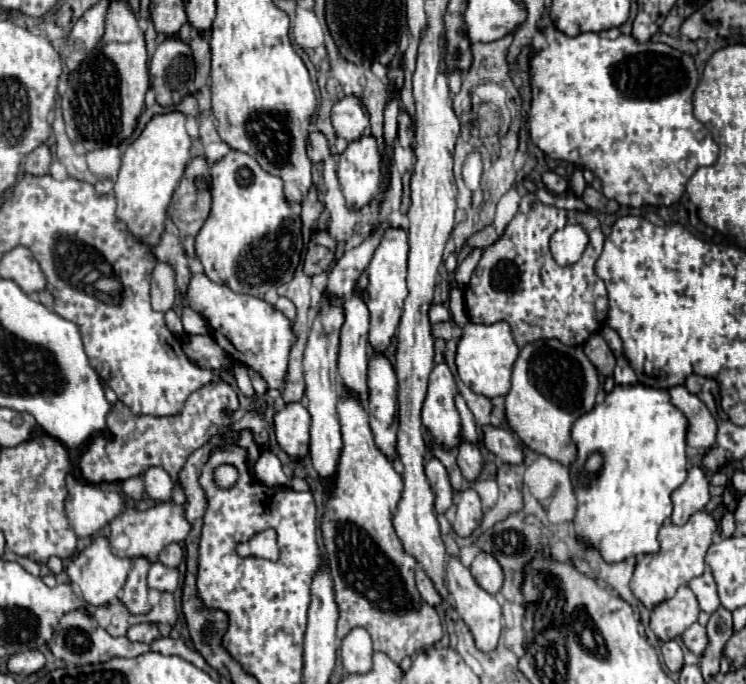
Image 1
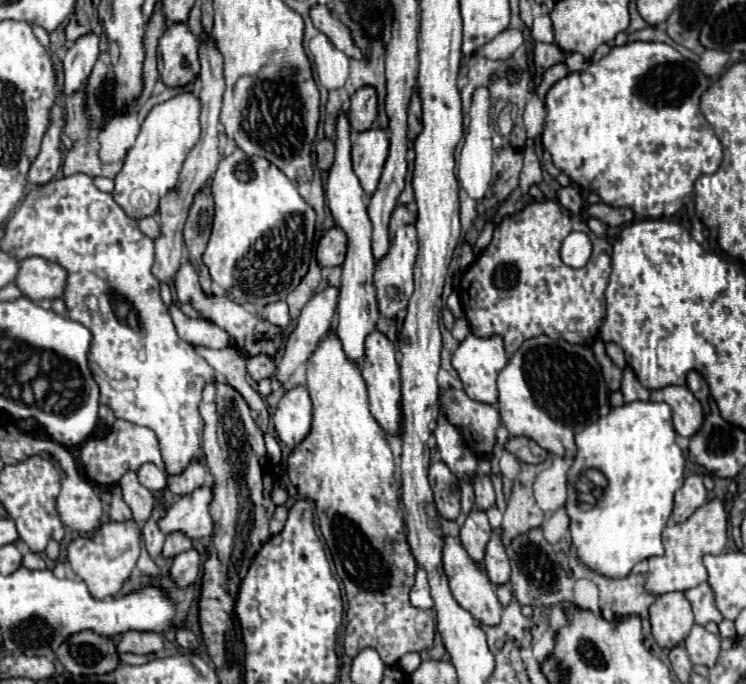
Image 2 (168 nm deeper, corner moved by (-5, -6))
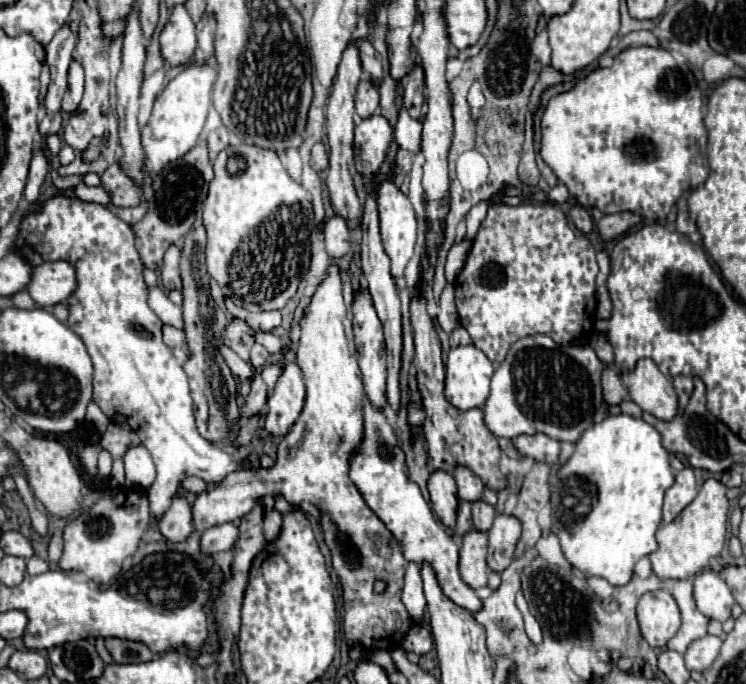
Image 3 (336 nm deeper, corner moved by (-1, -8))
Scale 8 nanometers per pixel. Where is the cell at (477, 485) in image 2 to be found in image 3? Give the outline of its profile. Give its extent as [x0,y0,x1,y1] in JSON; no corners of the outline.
[473,500,495,532]

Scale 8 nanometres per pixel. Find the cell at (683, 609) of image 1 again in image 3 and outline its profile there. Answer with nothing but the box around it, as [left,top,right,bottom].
[637,590,681,648]

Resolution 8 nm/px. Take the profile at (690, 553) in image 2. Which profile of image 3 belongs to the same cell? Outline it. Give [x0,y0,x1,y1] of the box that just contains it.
[649,478,729,578]

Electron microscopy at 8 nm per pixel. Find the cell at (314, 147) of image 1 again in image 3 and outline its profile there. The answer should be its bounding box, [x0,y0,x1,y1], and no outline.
[311,142,329,172]

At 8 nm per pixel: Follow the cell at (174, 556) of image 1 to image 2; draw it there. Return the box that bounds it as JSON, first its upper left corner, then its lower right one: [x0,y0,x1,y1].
[163,532,191,558]

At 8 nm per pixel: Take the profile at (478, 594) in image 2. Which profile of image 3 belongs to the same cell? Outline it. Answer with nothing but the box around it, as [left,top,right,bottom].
[349,398,481,612]

